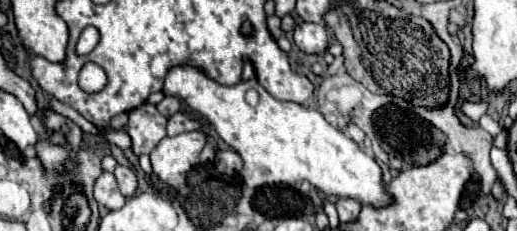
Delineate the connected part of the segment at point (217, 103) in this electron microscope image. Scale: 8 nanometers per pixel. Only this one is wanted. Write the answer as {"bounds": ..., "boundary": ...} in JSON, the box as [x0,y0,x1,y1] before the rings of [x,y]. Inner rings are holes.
{"bounds":[162,66,392,208],"boundary":[[[176,66],[168,72],[162,92],[166,96],[186,100],[192,110],[210,120],[218,136],[242,156],[242,180],[248,188],[308,180],[328,198],[354,198],[360,204],[374,208],[384,208],[392,202],[382,180],[382,170],[372,154],[364,152],[340,128],[328,124],[318,110],[296,102],[276,100],[258,84],[258,80],[222,86],[204,76],[198,68]],[[248,88],[258,90],[258,106],[250,106],[246,102],[244,96]]]}

